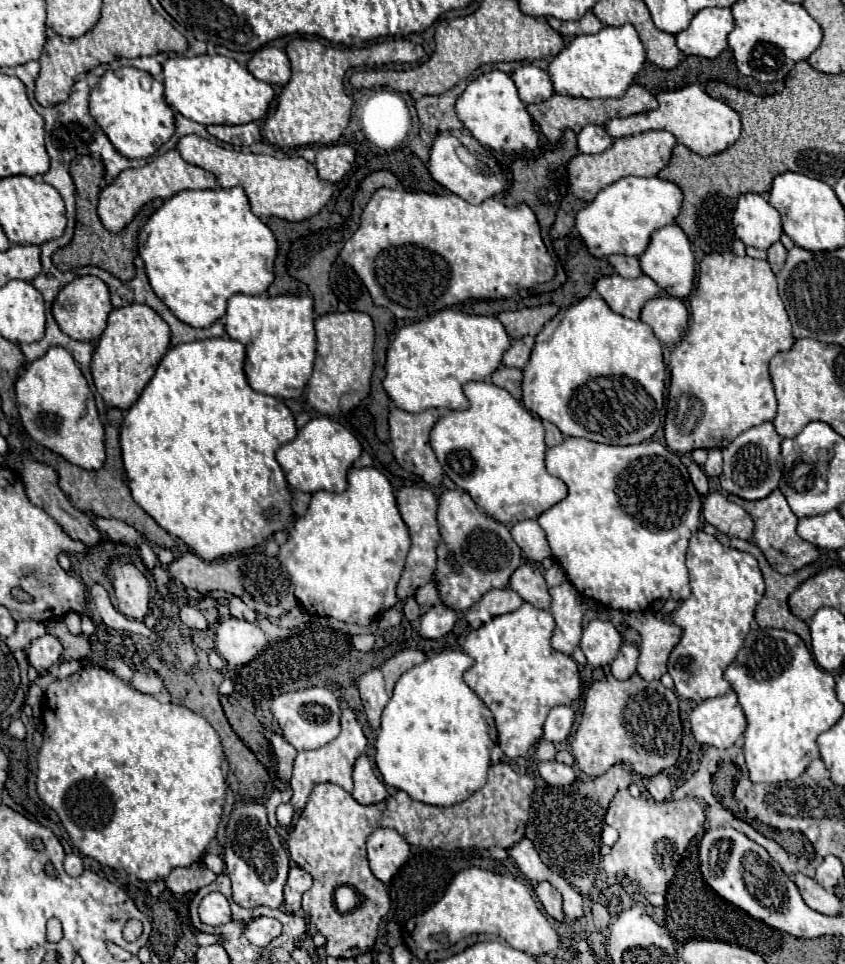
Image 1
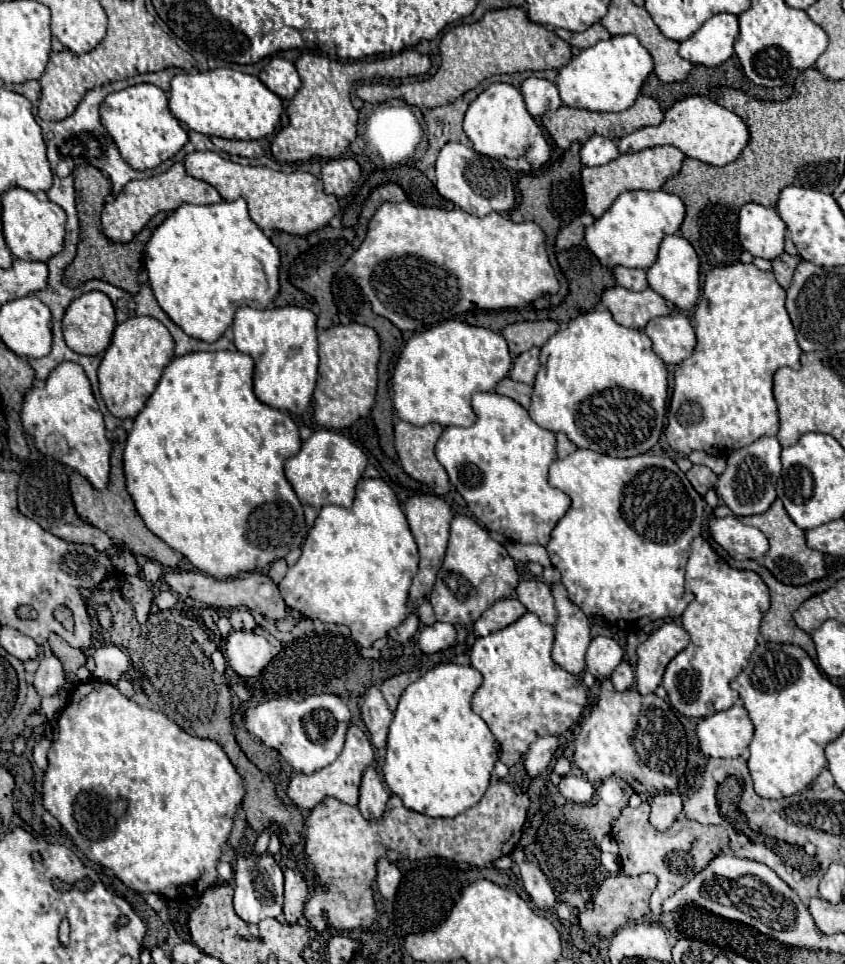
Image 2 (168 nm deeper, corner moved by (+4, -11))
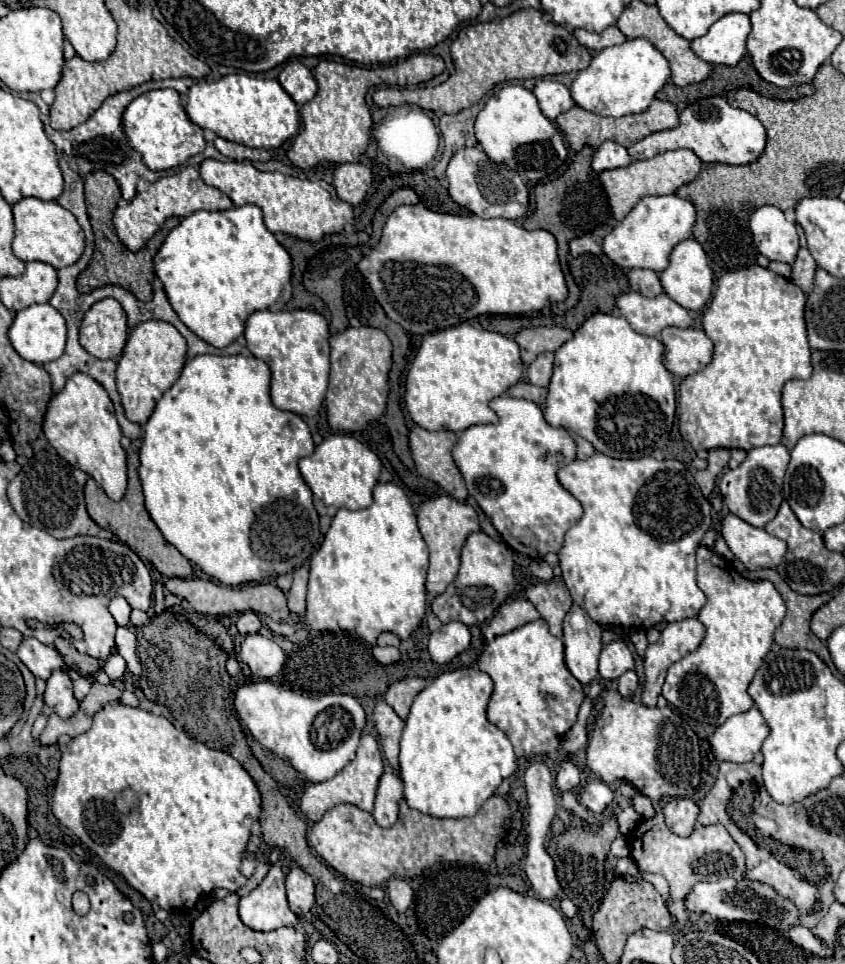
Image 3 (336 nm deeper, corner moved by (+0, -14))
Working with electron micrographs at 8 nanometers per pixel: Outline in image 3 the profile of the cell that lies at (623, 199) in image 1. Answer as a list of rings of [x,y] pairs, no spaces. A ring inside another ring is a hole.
[[[645,196],[639,204],[625,216],[623,222],[615,226],[611,234],[603,240],[603,250],[621,268],[651,268],[663,272],[669,264],[671,250],[681,240],[687,240],[693,234],[695,226],[695,208],[689,200],[671,196]]]

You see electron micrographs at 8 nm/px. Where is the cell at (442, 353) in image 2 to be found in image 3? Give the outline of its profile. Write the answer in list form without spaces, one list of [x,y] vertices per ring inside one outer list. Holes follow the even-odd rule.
[[[469,322],[459,326],[445,328],[441,332],[427,334],[421,342],[421,348],[415,354],[415,360],[407,372],[405,380],[405,406],[409,410],[411,420],[425,430],[451,430],[463,432],[475,424],[495,424],[499,422],[497,414],[489,408],[489,402],[503,392],[507,392],[513,384],[517,384],[523,376],[523,362],[519,356],[519,346],[515,340],[489,332],[483,328],[473,328]]]

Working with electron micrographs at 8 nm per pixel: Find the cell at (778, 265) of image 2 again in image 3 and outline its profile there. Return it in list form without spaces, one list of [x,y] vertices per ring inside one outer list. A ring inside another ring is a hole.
[[[801,248],[797,254],[797,260],[793,262],[791,282],[797,284],[805,294],[809,294],[815,282],[815,270],[817,270],[817,262],[813,260],[807,248]]]

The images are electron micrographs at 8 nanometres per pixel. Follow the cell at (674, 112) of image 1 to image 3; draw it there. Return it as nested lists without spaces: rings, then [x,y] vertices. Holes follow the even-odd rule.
[[[715,96],[715,98],[705,98],[705,118],[703,118],[703,104],[691,104],[681,112],[681,124],[673,130],[661,130],[655,134],[649,134],[641,142],[633,144],[629,148],[629,154],[635,160],[645,160],[653,158],[657,154],[677,150],[677,148],[687,148],[695,152],[703,162],[723,162],[723,164],[749,164],[755,162],[767,144],[767,132],[759,118],[753,114],[733,108],[727,104],[725,98]]]

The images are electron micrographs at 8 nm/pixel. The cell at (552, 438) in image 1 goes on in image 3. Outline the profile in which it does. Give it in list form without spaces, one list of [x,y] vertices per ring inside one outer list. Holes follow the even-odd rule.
[[[575,436],[575,442],[577,442],[577,458],[579,460],[585,460],[585,458],[589,458],[589,456],[593,456],[597,452],[593,448],[593,444],[587,442],[587,440],[583,440],[581,436]]]

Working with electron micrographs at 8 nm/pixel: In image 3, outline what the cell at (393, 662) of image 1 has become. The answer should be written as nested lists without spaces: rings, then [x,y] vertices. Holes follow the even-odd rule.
[[[407,678],[401,680],[393,686],[389,686],[387,694],[385,694],[385,702],[405,720],[409,716],[409,708],[415,700],[415,696],[427,686],[427,680],[423,678]]]

